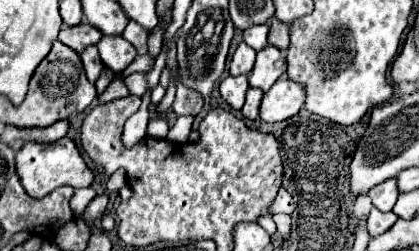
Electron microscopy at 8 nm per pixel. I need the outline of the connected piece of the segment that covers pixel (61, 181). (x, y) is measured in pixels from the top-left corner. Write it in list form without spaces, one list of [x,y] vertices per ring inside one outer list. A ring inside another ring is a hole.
[[[68,137],[58,139],[54,143],[48,143],[48,145],[24,143],[24,147],[16,153],[16,173],[20,177],[24,191],[34,199],[42,199],[62,185],[70,185],[70,187],[78,189],[90,187],[90,183],[94,181],[94,175],[86,167],[78,147]]]

